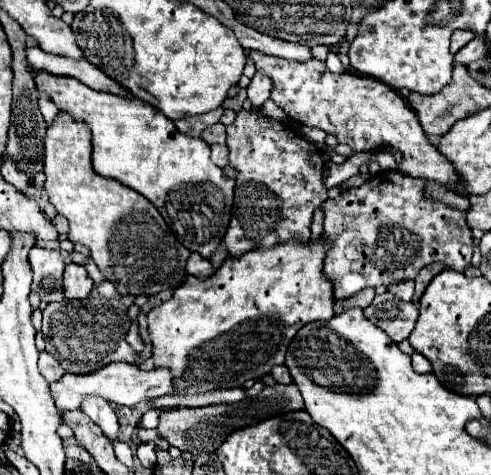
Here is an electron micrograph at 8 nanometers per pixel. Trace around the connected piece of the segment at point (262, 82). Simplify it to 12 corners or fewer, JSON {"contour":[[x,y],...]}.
{"contour":[[263,73],[247,87],[253,107],[263,105],[271,93],[271,79]]}

